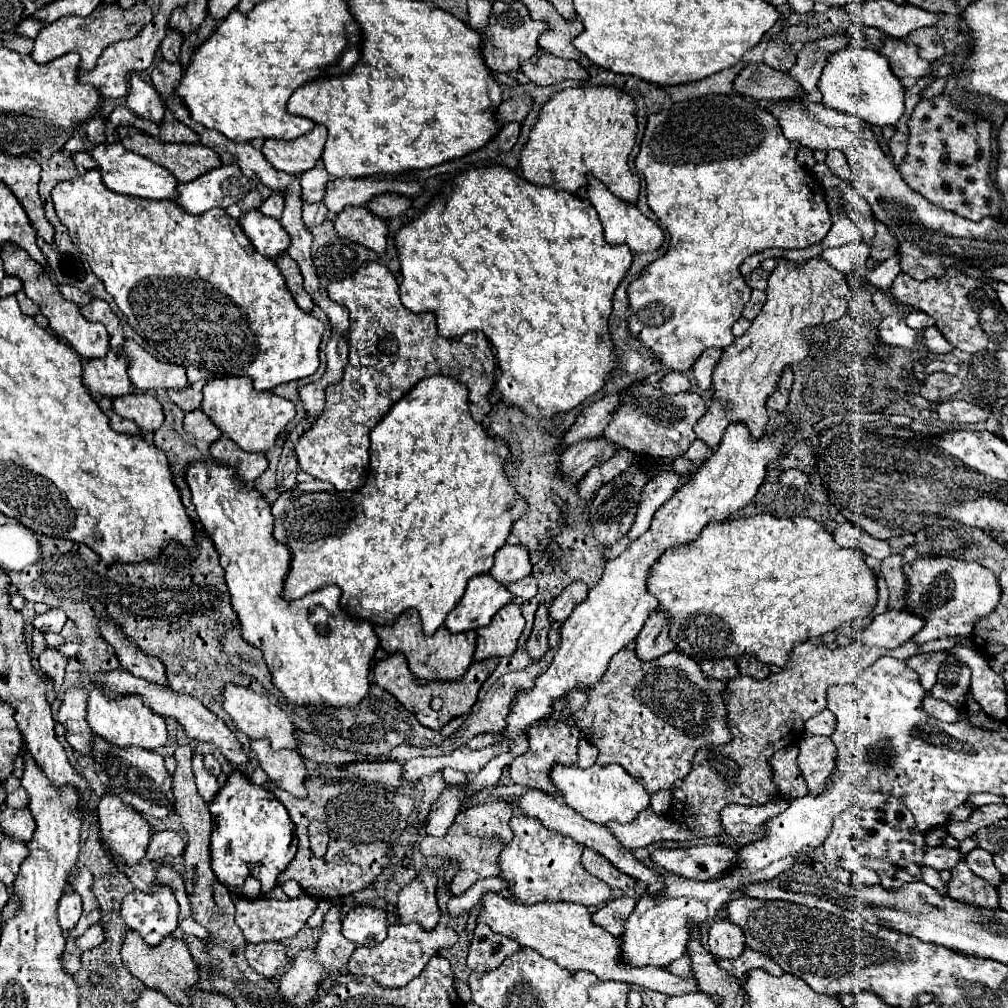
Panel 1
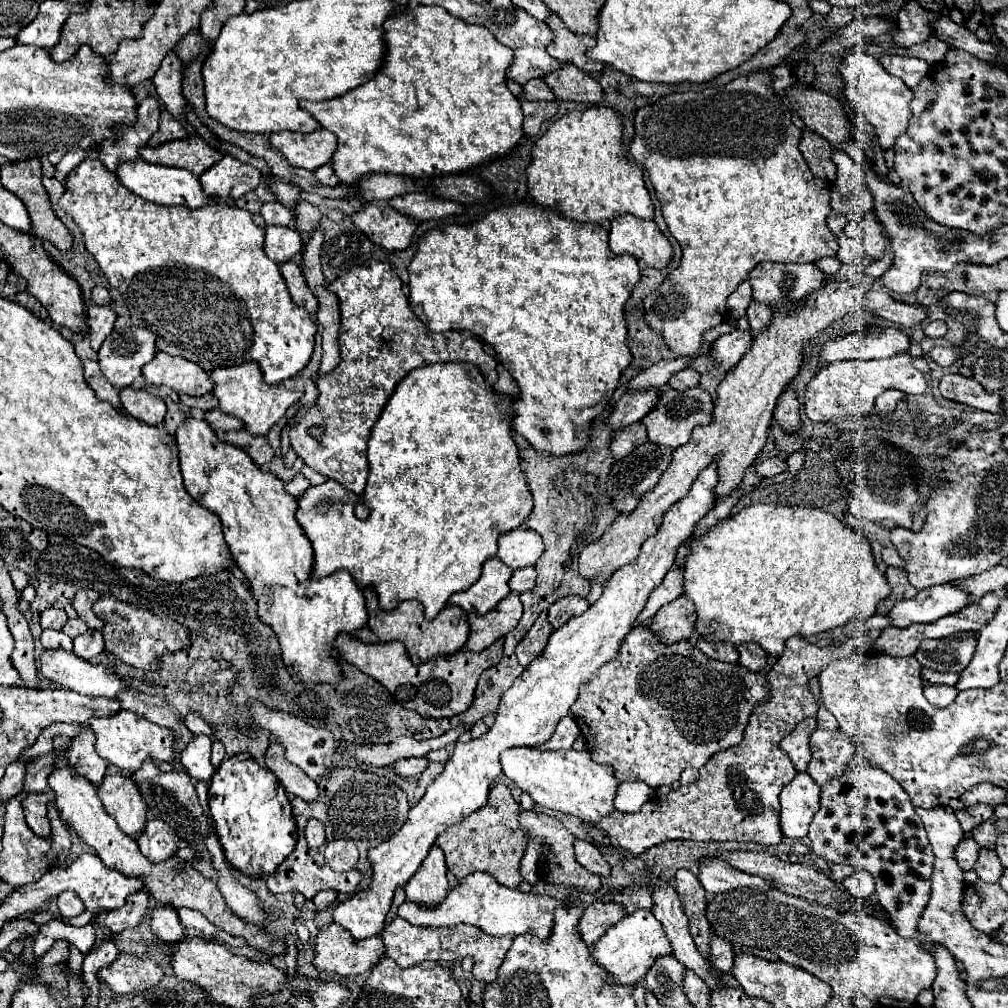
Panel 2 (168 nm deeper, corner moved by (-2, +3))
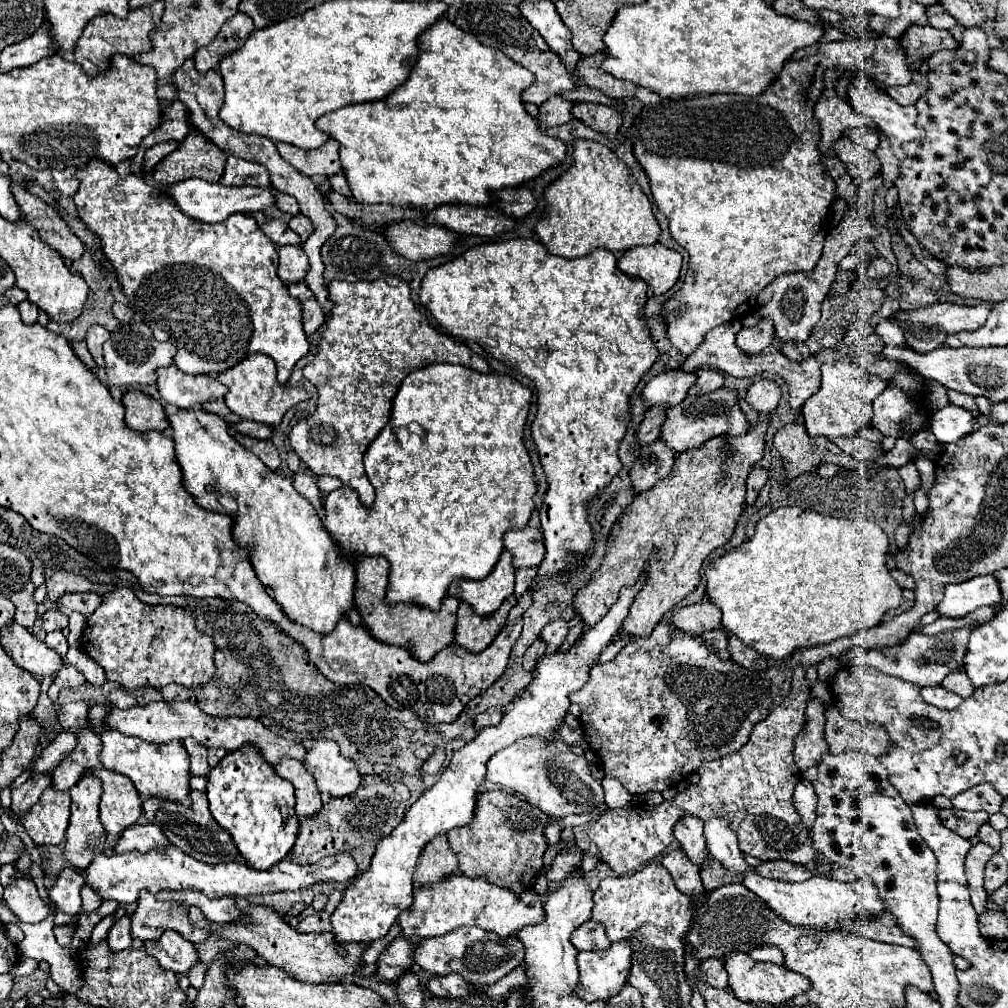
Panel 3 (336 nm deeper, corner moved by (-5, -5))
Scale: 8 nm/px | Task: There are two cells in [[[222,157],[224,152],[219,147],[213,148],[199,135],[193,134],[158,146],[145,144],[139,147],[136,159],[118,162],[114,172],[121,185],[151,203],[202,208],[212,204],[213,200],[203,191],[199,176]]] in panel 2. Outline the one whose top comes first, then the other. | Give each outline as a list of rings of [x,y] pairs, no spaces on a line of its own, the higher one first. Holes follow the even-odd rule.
[[[193,134],[158,146],[145,144],[139,147],[138,156],[154,165],[187,169],[193,175],[200,176],[220,161],[224,152],[219,147],[209,146],[203,138]]]
[[[137,156],[136,159],[118,162],[117,170],[114,172],[121,185],[156,205],[202,208],[213,203],[212,198],[203,191],[199,176],[193,175],[187,169],[154,165]]]

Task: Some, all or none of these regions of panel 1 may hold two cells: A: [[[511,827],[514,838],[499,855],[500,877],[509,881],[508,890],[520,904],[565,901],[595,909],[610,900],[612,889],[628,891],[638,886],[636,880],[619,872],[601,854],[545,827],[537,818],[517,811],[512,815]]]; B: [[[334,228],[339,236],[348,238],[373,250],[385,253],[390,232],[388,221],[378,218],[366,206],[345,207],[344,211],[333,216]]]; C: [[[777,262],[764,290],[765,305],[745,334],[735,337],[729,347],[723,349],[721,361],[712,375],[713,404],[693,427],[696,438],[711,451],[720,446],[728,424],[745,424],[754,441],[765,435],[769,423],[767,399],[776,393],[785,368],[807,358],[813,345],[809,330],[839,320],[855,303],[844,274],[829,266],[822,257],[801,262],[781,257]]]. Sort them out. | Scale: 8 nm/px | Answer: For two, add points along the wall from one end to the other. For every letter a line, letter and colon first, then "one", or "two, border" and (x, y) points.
A: two, border (584, 847), (580, 858), (581, 864), (611, 889)
B: one
C: one

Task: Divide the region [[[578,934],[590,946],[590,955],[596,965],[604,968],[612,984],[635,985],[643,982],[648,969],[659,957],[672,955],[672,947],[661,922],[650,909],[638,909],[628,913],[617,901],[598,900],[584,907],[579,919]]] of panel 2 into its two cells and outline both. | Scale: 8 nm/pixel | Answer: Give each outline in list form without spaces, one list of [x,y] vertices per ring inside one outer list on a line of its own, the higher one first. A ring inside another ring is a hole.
[[[598,900],[584,907],[582,917],[579,919],[578,934],[588,946],[595,945],[600,937],[607,933],[609,928],[626,917],[624,905],[617,901]]]
[[[638,909],[628,913],[619,923],[609,928],[595,945],[590,946],[590,955],[596,965],[604,968],[612,980],[612,984],[635,985],[643,982],[648,969],[659,957],[672,955],[672,947],[661,922],[650,909]]]

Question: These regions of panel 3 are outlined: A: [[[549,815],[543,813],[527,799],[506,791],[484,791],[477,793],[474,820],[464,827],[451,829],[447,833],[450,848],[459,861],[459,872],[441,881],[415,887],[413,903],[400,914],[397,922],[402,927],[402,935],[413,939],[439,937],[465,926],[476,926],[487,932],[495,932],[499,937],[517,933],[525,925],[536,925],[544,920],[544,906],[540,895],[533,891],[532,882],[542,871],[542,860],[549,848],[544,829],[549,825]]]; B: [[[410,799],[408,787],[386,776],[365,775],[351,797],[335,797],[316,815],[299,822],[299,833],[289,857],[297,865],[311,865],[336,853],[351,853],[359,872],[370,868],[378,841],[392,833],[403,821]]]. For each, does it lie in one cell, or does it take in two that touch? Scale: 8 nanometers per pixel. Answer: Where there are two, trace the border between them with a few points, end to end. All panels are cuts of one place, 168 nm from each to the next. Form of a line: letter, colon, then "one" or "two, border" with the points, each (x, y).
A: two, border (458, 873), (469, 878), (481, 876), (487, 882), (514, 892), (531, 889)
B: one

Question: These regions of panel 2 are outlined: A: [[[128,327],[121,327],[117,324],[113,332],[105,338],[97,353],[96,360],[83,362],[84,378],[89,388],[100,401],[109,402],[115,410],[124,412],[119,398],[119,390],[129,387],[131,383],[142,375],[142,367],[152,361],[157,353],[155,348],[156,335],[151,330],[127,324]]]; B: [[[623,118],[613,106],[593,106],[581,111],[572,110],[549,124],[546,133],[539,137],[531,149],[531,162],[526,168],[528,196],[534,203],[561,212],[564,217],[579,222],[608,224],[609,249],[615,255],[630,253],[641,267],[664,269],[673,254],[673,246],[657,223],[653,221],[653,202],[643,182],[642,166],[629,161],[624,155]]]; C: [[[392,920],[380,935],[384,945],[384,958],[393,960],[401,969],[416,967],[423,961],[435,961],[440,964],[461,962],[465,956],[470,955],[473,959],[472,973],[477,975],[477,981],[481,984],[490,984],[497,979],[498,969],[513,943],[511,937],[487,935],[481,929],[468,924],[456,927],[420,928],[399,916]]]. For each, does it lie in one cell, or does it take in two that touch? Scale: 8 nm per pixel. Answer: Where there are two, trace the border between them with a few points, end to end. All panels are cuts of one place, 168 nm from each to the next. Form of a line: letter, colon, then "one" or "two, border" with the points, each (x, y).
A: two, border (96, 359), (102, 374), (118, 390)
B: two, border (651, 220), (640, 218), (628, 212), (622, 212), (613, 216), (608, 224)
C: one

